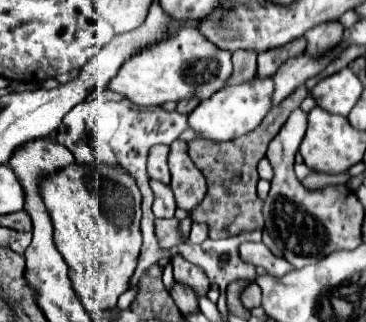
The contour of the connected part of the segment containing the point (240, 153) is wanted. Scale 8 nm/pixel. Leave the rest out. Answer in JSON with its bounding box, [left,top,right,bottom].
[189,86,307,240]

